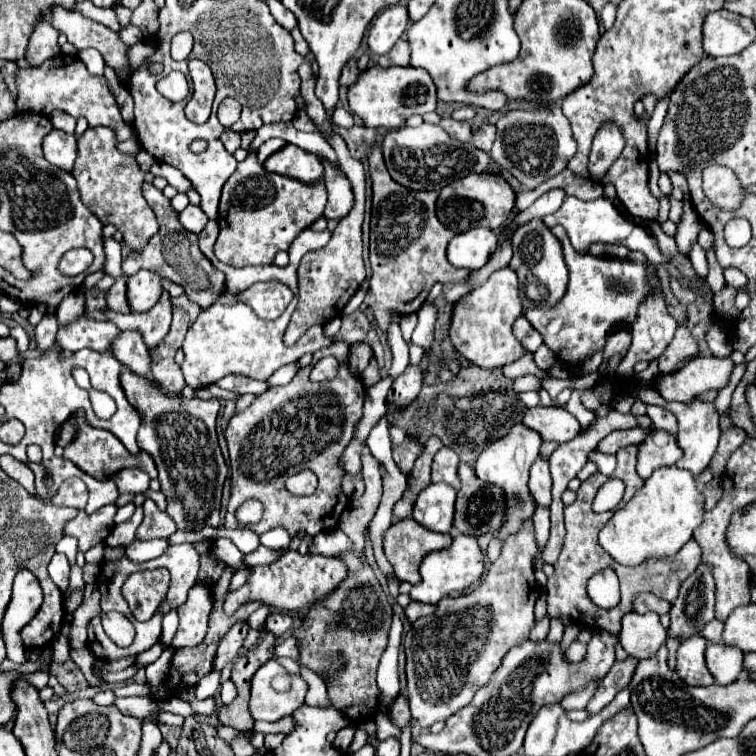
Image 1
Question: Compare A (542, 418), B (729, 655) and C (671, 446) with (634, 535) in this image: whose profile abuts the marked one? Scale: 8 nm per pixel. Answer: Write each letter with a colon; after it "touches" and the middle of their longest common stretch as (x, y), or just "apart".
A: apart
B: apart
C: touches (658, 468)

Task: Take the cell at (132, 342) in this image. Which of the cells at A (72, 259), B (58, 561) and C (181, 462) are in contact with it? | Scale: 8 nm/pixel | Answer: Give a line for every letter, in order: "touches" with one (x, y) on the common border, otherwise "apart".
A: apart
B: apart
C: touches (137, 373)

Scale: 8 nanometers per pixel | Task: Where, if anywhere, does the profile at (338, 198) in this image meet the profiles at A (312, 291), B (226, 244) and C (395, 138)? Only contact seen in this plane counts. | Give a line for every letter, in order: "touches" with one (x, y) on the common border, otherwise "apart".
A: touches (351, 188)
B: touches (326, 196)
C: apart

